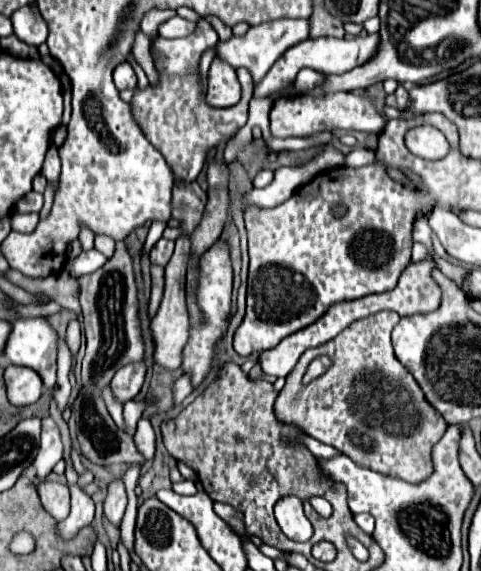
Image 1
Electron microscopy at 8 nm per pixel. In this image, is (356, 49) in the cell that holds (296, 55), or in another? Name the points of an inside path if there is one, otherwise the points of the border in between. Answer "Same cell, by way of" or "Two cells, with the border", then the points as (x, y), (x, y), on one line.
Same cell, by way of (326, 51)

